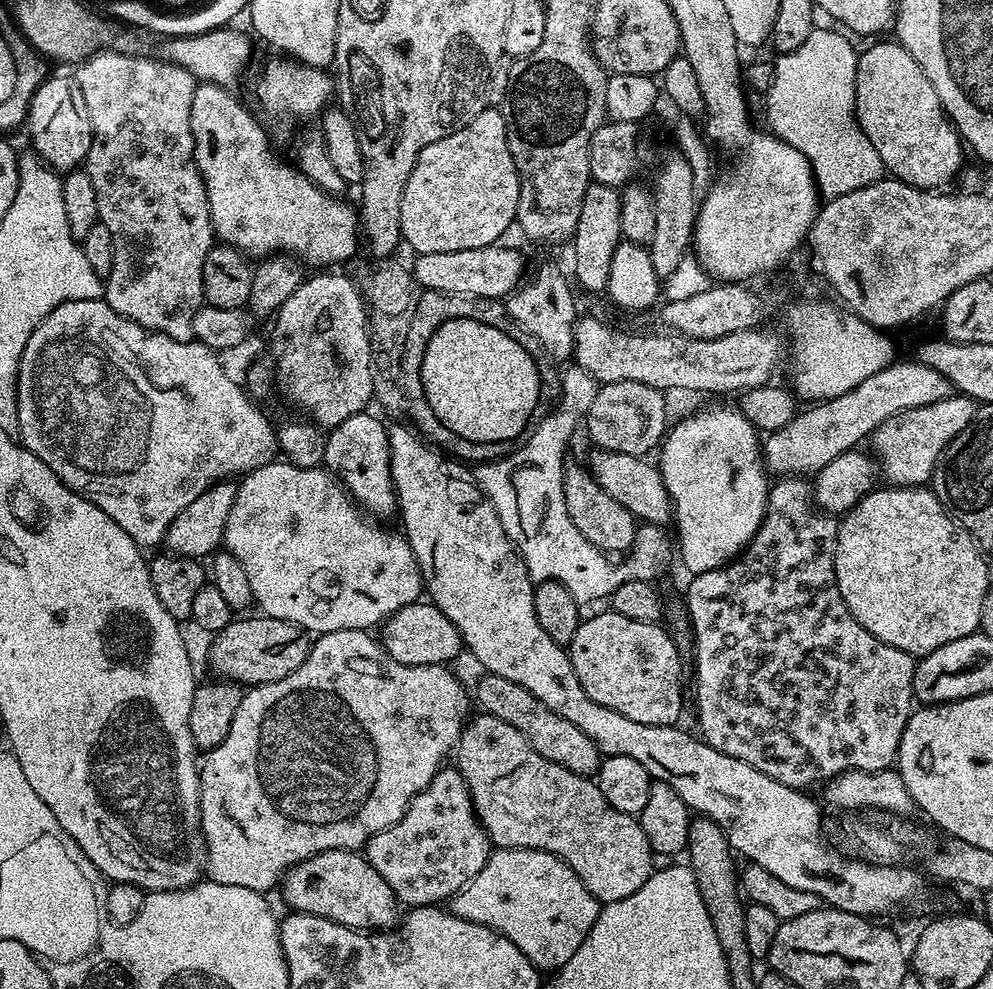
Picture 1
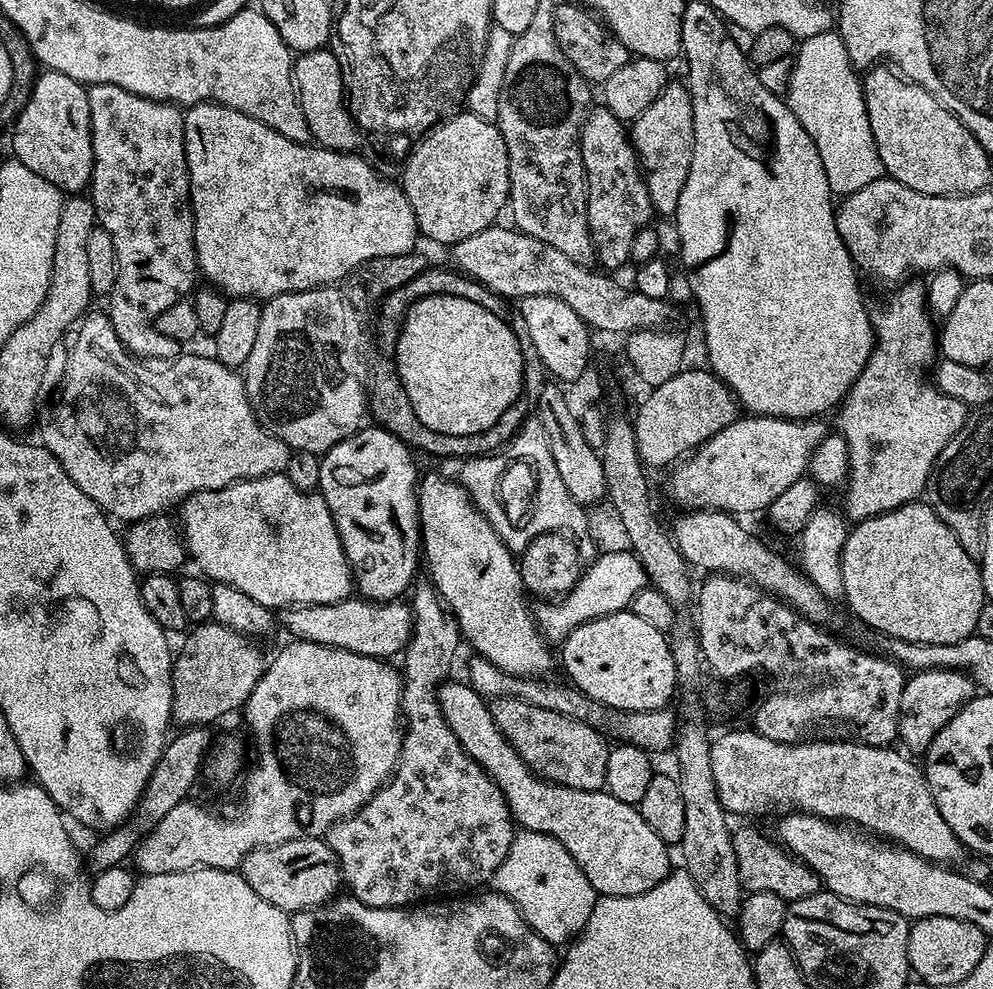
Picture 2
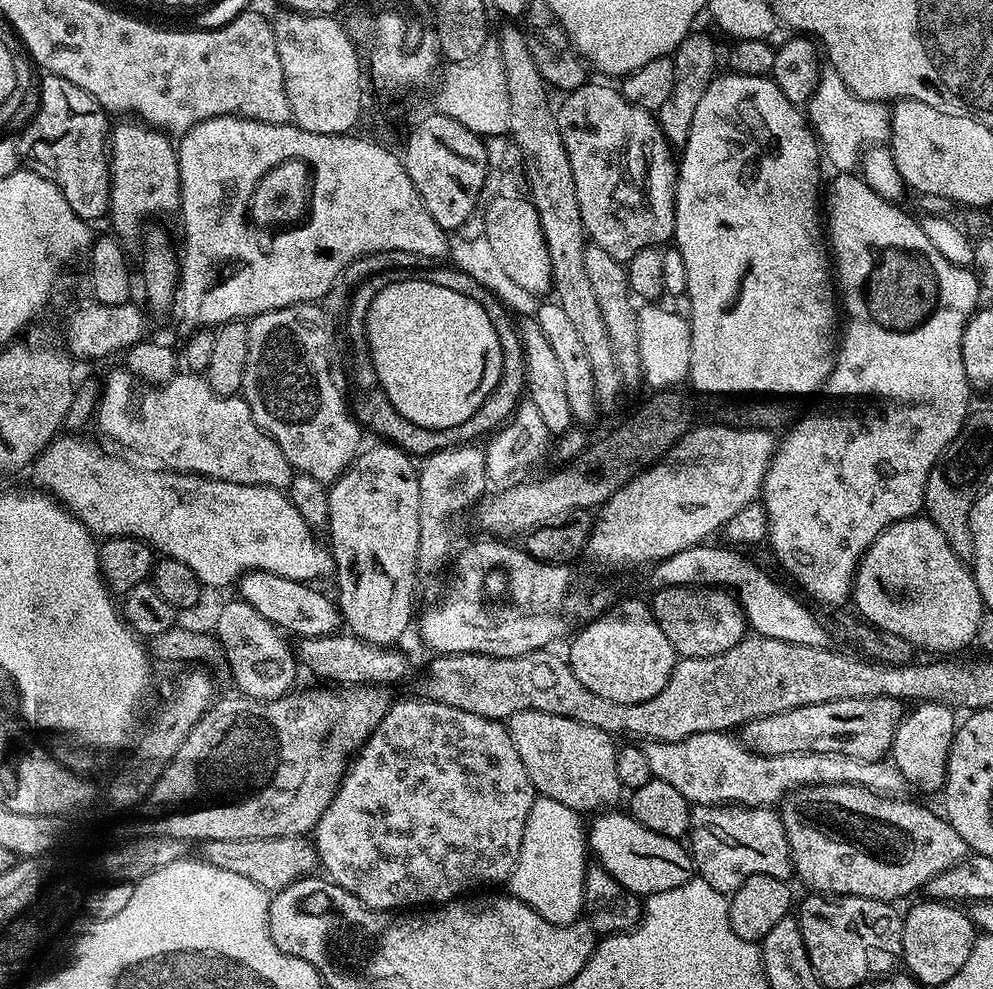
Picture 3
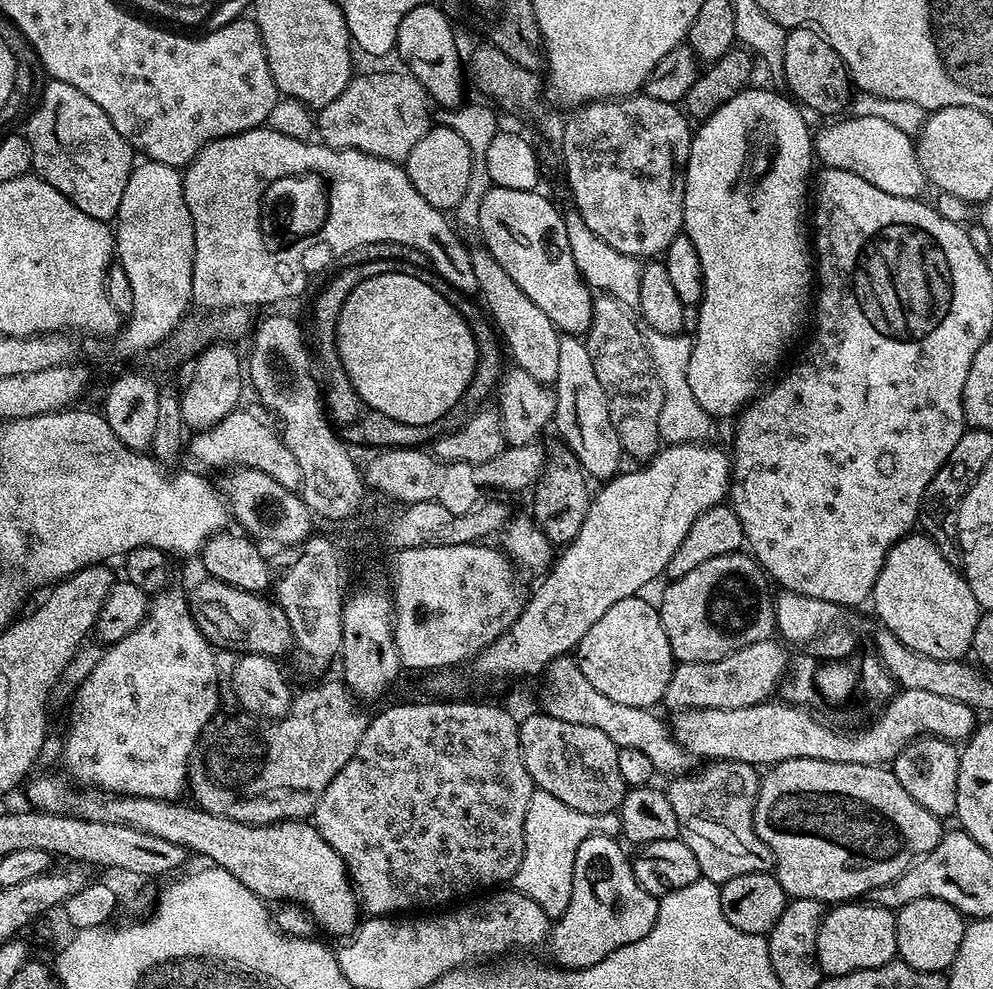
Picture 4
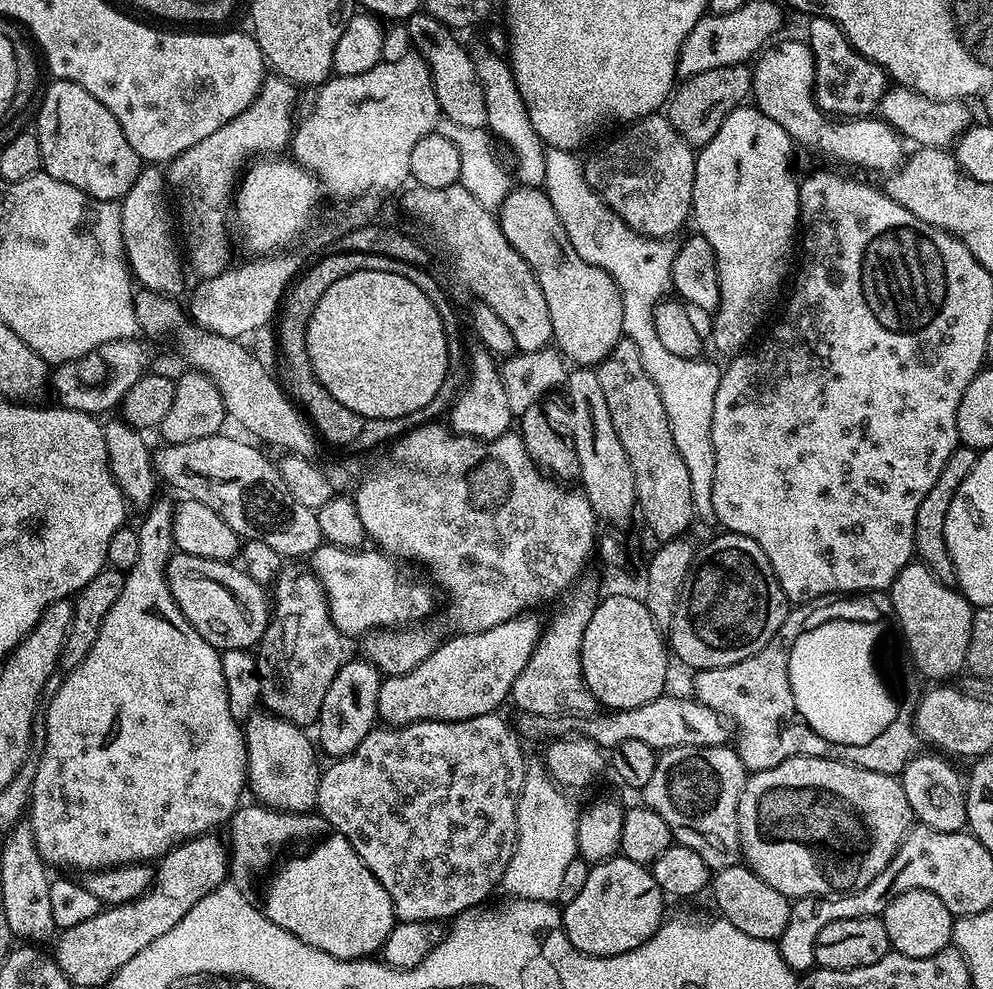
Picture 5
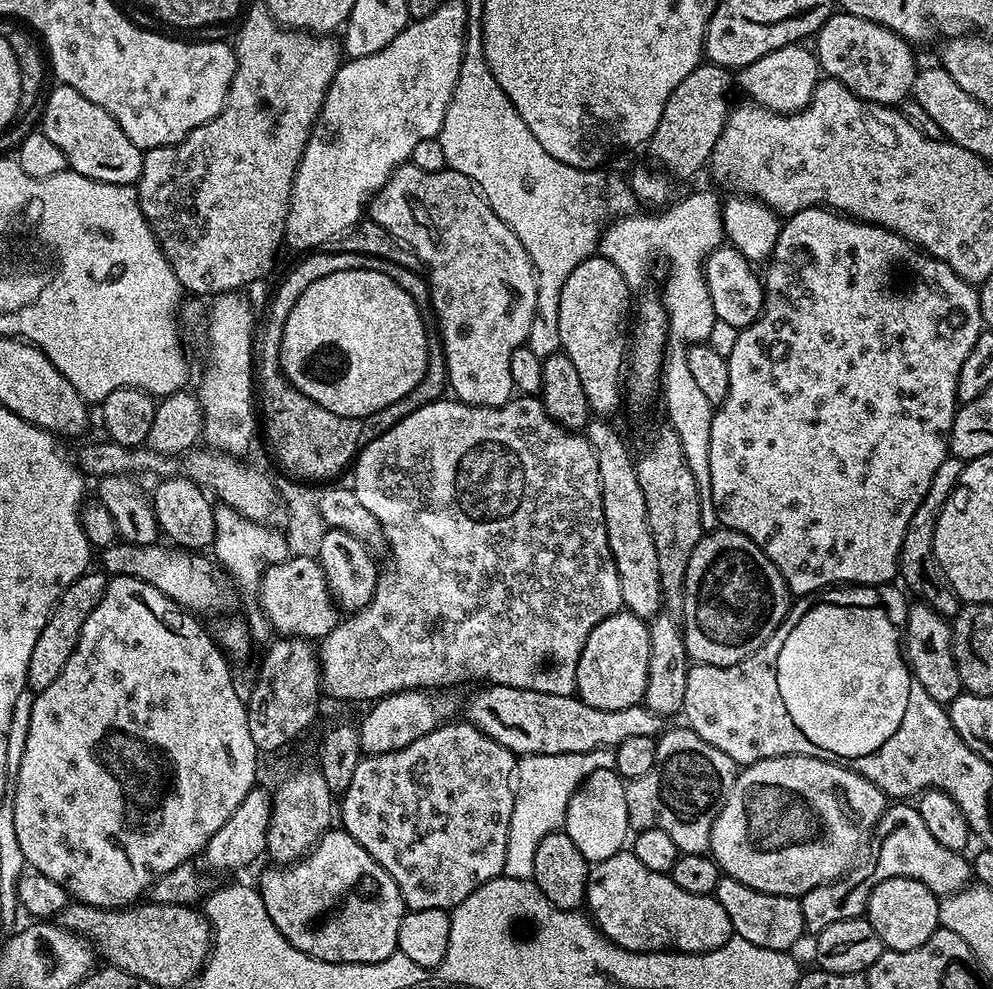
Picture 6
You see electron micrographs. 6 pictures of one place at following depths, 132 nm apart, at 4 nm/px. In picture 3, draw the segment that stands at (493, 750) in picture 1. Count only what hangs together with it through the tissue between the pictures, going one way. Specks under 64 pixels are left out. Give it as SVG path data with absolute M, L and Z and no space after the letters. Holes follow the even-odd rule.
M351 634L340 635L303 637L294 648L297 661L303 667L305 664L314 675L321 676L324 679L321 681L331 682L336 686L358 684L393 686L392 684L398 683L403 676L411 674L412 664L408 661L406 653L399 652L401 650L399 647L371 644ZM601 811L599 814L593 815L591 817L592 824L590 820L587 825L588 847L599 867L610 873L626 891L641 898L647 898L666 890L674 890L674 886L682 886L687 880L693 879L694 861L692 854L681 841L671 840L662 834L654 834L654 830L646 830L646 826L642 826L642 822L635 820L627 811L620 811Z

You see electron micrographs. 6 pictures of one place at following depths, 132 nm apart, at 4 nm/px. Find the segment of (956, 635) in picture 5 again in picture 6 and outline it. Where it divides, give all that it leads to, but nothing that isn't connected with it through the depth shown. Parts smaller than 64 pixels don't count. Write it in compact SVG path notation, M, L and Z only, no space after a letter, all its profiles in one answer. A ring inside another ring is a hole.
M913 603L908 610L902 637L908 669L918 678L922 690L934 698L934 702L950 705L962 691L962 678L958 678L958 666L952 653L952 625L939 616L929 604Z

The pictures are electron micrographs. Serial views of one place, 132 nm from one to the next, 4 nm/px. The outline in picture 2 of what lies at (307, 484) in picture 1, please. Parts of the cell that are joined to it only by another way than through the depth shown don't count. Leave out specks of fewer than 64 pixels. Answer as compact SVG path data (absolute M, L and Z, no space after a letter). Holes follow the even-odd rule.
M283 474L275 476L263 476L262 478L254 478L253 480L240 480L237 484L231 484L225 488L218 490L205 490L205 492L196 492L193 496L186 497L179 505L178 527L184 538L184 546L189 557L196 559L196 564L201 573L209 581L218 584L229 584L238 590L242 590L242 594L250 594L250 598L254 598L254 602L262 602L262 606L273 610L285 610L295 608L301 605L328 605L337 604L340 600L347 600L354 592L354 573L348 564L348 559L344 553L344 547L340 541L338 530L334 526L334 518L330 514L330 510L326 506L323 496L319 491L300 492L298 486L294 486L294 482L290 482L290 478Z

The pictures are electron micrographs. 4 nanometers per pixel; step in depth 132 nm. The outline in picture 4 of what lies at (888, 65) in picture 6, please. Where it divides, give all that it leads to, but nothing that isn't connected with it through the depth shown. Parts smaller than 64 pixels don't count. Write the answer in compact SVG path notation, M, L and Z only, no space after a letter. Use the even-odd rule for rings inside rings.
M811 26L788 29L786 54L782 62L782 79L788 83L787 91L797 105L803 106L809 113L817 112L820 116L836 116L843 108L849 107L854 96L853 82L848 77L842 58L838 58L838 50L834 50L834 46L830 46L830 42L826 42L817 29Z

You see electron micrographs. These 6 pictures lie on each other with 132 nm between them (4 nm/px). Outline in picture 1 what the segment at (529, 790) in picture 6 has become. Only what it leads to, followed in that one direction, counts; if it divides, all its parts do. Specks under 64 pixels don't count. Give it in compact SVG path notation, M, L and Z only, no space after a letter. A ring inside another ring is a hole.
M496 848L486 866L450 901L455 916L501 932L541 970L558 970L570 962L582 938L590 934L601 907L566 862L533 848Z

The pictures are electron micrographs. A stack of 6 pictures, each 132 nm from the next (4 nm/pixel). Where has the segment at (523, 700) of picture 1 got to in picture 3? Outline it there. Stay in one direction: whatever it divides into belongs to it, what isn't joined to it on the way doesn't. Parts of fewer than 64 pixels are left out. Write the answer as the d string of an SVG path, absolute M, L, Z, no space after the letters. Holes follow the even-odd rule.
M518 710L518 714L508 717L506 727L510 742L514 742L514 750L518 750L518 758L522 758L522 766L526 766L526 774L530 774L530 782L540 796L554 798L554 802L562 802L562 806L570 806L581 814L596 814L619 805L616 803L620 800L622 785L616 761L618 744L609 732L598 730L598 726L586 726L586 722L574 722L574 718L562 718L562 714L546 714L542 710Z

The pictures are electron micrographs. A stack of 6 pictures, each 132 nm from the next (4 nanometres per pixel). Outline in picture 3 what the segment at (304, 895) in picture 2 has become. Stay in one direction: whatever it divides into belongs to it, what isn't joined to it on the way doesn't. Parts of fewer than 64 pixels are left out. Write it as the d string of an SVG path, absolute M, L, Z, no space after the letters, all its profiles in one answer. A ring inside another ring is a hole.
M308 836L205 840L202 848L203 863L218 866L218 870L231 870L242 878L250 878L250 882L254 882L269 894L281 892L286 886L313 875L318 868L316 846Z

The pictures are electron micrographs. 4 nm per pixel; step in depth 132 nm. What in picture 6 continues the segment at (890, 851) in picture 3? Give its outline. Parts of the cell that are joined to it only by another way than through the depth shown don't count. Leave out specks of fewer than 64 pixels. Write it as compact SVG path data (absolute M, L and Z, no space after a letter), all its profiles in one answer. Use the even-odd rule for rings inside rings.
M809 756L766 758L739 769L734 786L710 830L708 852L723 875L759 892L799 898L853 871L852 863L864 839L866 844L882 818L885 807L884 792L878 790L874 782L848 768Z

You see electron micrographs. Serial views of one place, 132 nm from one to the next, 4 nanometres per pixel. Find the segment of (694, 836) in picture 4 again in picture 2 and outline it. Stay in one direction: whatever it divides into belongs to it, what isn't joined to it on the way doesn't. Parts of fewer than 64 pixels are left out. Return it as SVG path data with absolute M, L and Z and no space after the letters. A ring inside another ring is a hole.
M737 827L732 833L734 854L738 858L738 874L740 881L744 883L745 893L778 894L778 898L791 902L798 898L810 898L810 894L821 891L822 885L818 874L810 870L810 866L797 860L783 844L769 836L756 828Z

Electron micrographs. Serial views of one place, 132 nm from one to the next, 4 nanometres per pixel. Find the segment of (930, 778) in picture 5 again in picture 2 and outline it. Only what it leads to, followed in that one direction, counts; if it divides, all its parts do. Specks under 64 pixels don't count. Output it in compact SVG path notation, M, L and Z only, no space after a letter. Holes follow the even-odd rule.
M949 668L912 672L905 679L902 690L899 743L904 743L903 747L909 753L923 753L930 746L934 734L938 734L938 730L942 730L942 726L946 726L946 722L950 722L950 718L954 718L954 714L958 714L958 710L965 708L972 697L977 695L977 692L976 683L972 681L967 672Z

